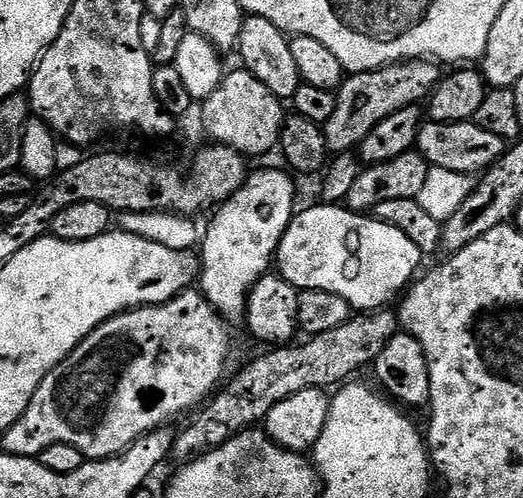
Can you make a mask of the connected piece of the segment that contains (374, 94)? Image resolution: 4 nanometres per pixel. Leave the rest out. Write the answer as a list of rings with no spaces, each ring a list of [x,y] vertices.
[[[430,59],[404,60],[401,64],[389,64],[372,72],[348,75],[338,90],[337,110],[333,110],[333,118],[322,125],[328,153],[347,154],[358,149],[365,134],[369,134],[377,122],[402,108],[422,105],[434,92],[440,79],[440,65]]]

